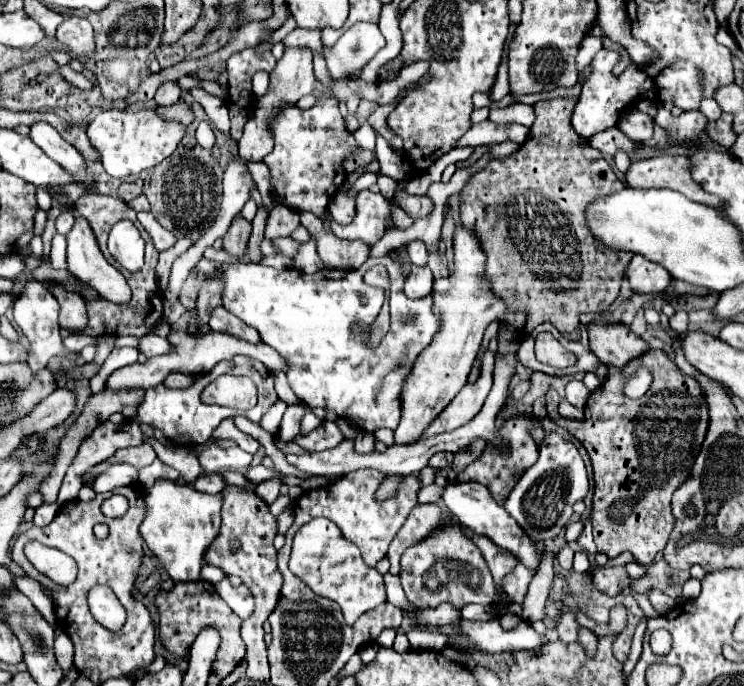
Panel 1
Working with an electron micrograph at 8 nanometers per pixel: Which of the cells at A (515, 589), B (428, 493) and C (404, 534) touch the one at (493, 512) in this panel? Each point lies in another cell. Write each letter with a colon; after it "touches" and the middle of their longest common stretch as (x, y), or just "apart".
A: touches (525, 565)
B: touches (442, 494)
C: touches (450, 512)

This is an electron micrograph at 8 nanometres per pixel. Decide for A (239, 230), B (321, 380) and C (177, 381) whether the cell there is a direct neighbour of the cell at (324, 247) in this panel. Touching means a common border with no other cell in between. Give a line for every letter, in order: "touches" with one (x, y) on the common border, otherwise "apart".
A: apart
B: touches (349, 269)
C: apart

